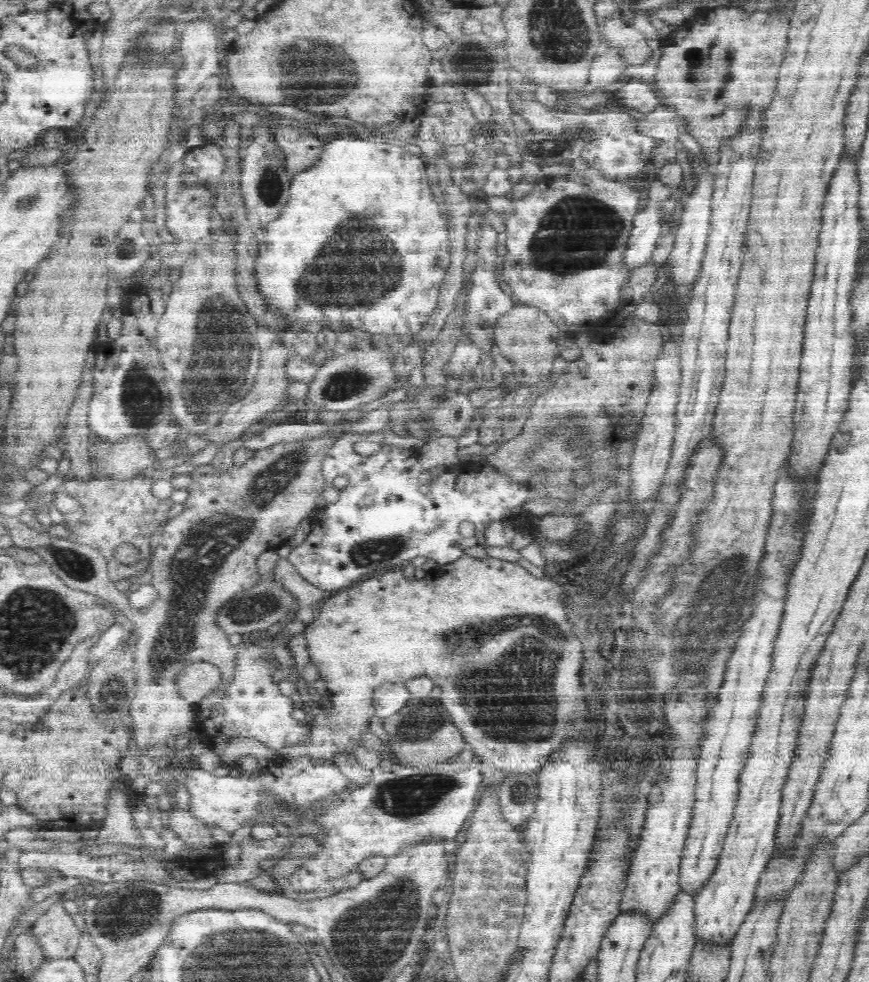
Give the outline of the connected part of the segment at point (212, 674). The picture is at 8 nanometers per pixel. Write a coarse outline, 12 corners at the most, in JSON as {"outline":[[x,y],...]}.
{"outline":[[202,661],[180,678],[181,695],[193,706],[218,690],[224,674]]}

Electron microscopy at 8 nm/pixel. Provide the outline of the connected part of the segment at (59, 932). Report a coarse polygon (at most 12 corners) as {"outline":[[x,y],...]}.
{"outline":[[62,902],[33,925],[44,961],[74,956],[80,931]]}

